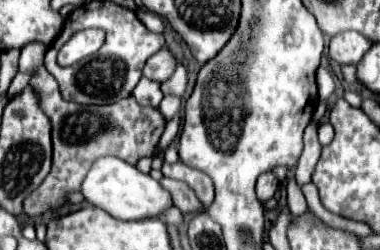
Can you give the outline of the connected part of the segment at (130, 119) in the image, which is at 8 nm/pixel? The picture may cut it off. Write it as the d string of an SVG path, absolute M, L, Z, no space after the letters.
M29 42L21 48L19 56L19 72L31 74L29 86L39 96L39 106L51 120L53 138L53 168L43 184L29 198L25 198L23 212L27 216L39 216L49 208L59 208L69 190L79 190L87 170L99 156L117 156L129 164L135 164L143 156L151 156L153 146L159 142L165 128L165 120L157 108L139 106L131 96L111 106L81 106L65 102L59 94L55 78L43 66L45 50L45 44Z

